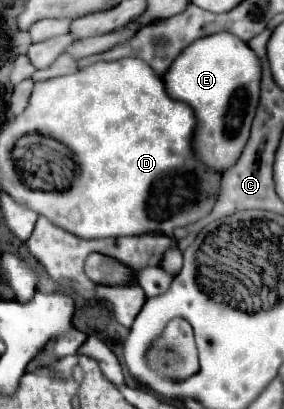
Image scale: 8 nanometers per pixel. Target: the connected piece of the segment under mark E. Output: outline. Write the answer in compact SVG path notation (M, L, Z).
M230 32L204 36L190 44L164 76L170 96L190 104L198 116L194 150L208 168L226 172L242 154L260 98L260 76L262 66L254 50Z

